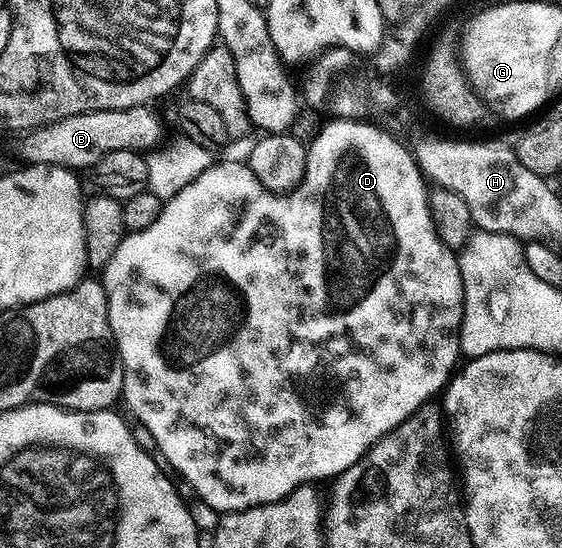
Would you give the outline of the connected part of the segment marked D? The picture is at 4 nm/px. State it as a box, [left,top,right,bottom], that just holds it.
[99,120,465,512]

